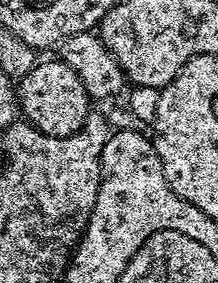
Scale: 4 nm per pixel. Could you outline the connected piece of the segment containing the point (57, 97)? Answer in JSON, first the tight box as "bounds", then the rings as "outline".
{"bounds":[16,58,92,136],"outline":[[[51,58],[35,63],[24,78],[16,84],[16,104],[24,115],[25,123],[38,128],[49,136],[71,136],[84,126],[92,111],[92,97],[86,92],[84,82],[76,70],[68,67],[64,61]]]}

